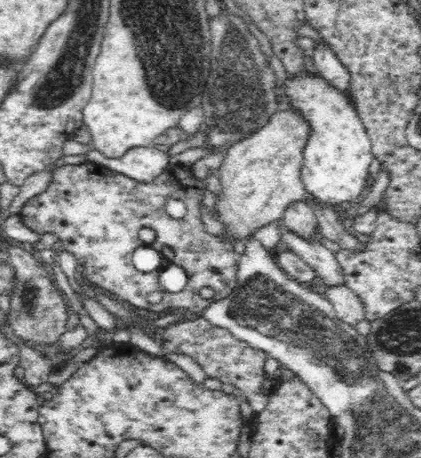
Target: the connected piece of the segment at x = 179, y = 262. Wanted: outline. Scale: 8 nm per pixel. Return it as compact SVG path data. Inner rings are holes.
M87 160L87 162L78 166L66 165L63 166L63 168L59 168L59 170L53 174L53 180L49 182L49 188L47 188L45 192L33 196L33 198L23 206L21 213L18 215L21 216L23 225L29 229L33 229L37 234L47 234L47 232L49 232L49 234L55 234L58 240L63 243L64 250L71 252L71 254L77 258L78 262L83 265L81 277L88 283L94 284L96 289L103 290L108 295L116 297L119 301L125 300L125 302L129 302L129 304L137 308L145 308L147 310L153 310L153 312L187 309L191 314L201 314L210 304L217 303L218 300L221 299L226 299L234 290L238 282L237 274L240 254L235 252L235 248L229 239L225 241L221 235L205 234L207 242L211 242L211 266L209 266L209 256L207 256L207 268L199 268L199 250L195 250L195 242L189 244L189 236L191 236L191 234L197 236L197 238L203 238L203 236L199 234L199 228L195 228L195 216L197 216L197 214L195 214L195 208L191 208L191 204L199 204L199 188L197 188L197 200L193 200L189 194L183 192L183 200L187 202L186 206L189 206L189 208L187 208L186 215L179 220L175 220L175 218L171 218L169 215L162 216L162 214L167 214L167 212L164 211L165 208L163 204L159 204L159 208L157 208L157 210L159 210L157 214L160 216L153 216L153 218L147 218L147 216L143 218L139 206L135 208L133 204L131 204L131 206L127 204L129 210L125 210L125 214L127 214L125 218L129 218L129 222L127 222L127 224L119 224L119 212L121 212L121 210L119 210L119 190L123 192L123 200L129 200L129 202L131 202L131 200L133 200L133 192L135 192L135 190L139 192L139 190L143 190L143 188L145 188L145 192L147 192L147 186L145 186L145 184L136 182L106 167L97 166L97 164L93 164L90 160ZM143 227L151 227L155 230L156 239L150 245L157 249L159 253L161 253L161 248L171 248L171 250L173 250L173 258L163 257L161 267L157 268L158 270L153 273L141 273L132 266L132 252L135 248L139 248L145 244L137 235L137 232ZM169 264L180 266L189 276L189 282L187 282L185 289L175 294L165 292L159 283L160 272ZM203 287L211 287L215 291L215 295L207 299L202 298L200 291Z

